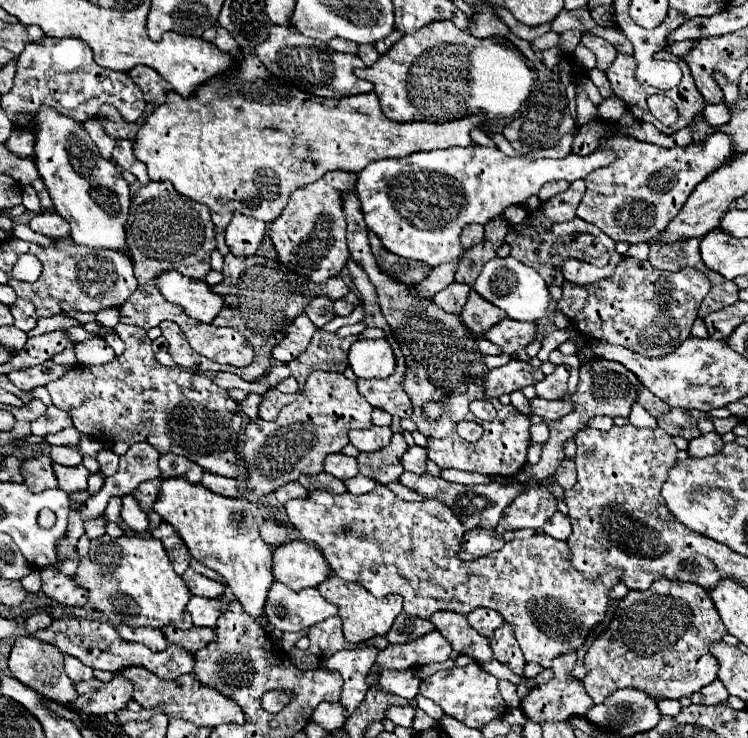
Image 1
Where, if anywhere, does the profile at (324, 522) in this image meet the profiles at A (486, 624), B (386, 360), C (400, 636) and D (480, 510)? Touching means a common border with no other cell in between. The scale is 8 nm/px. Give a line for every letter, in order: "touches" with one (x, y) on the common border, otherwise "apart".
A: touches (488, 608)
B: apart
C: touches (415, 615)
D: touches (451, 510)

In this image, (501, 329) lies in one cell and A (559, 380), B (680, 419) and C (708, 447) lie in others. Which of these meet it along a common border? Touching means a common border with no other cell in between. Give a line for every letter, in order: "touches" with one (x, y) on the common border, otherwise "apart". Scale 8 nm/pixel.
A: apart
B: apart
C: apart

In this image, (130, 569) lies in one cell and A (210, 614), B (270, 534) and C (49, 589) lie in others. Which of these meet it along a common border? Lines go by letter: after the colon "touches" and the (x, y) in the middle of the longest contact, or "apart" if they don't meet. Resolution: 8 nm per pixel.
A: touches (188, 611)
B: apart
C: touches (83, 589)

